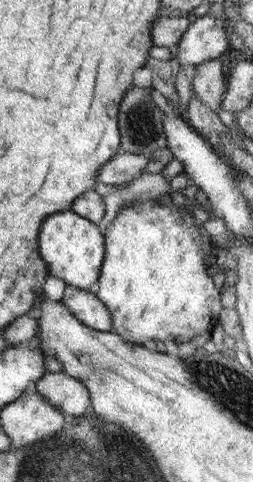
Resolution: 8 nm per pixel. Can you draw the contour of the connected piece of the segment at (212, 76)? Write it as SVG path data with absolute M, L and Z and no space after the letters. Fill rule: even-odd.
M220 58L195 65L195 77L192 83L193 92L200 97L201 103L209 106L209 109L217 114L223 110L221 98L226 90L224 66Z

